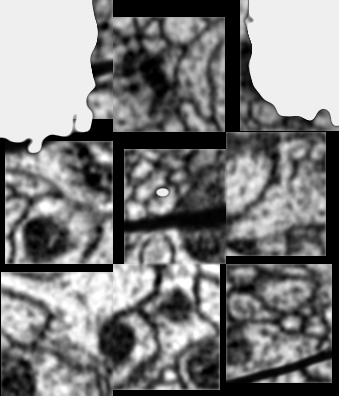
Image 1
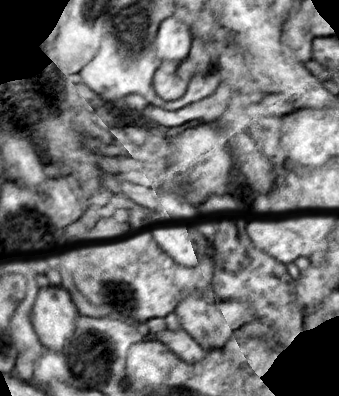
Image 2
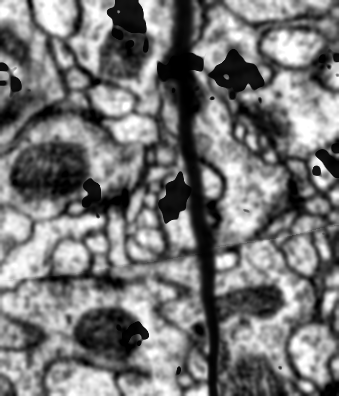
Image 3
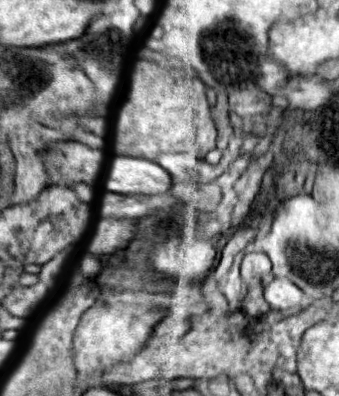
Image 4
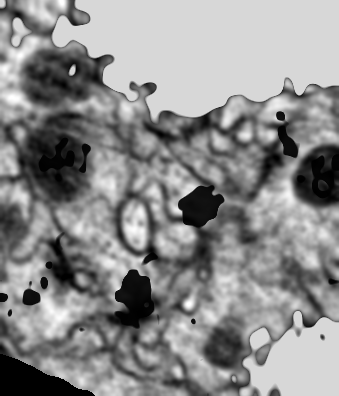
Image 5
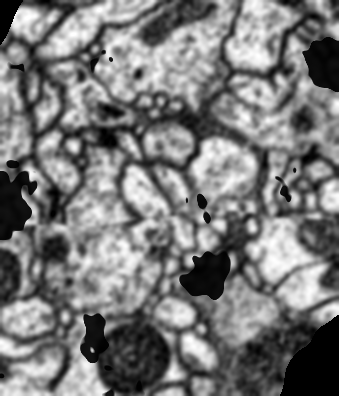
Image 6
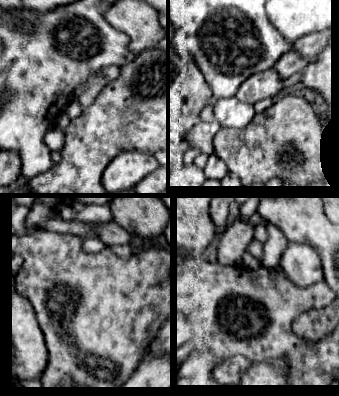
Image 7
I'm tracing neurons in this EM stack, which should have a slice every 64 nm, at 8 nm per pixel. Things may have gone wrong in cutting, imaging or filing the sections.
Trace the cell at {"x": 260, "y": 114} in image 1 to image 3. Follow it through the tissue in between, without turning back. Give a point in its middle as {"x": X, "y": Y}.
{"x": 144, "y": 129}

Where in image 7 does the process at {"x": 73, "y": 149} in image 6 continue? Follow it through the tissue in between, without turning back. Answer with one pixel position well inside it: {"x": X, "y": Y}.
{"x": 36, "y": 73}

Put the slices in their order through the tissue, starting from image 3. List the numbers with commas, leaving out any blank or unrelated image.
3, 5, 7, 6, 2, 4, 1

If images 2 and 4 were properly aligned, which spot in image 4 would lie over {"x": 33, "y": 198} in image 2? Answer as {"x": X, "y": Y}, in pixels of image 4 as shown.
{"x": 263, "y": 86}

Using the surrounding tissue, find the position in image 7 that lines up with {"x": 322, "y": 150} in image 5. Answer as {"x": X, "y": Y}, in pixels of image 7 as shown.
{"x": 266, "y": 310}

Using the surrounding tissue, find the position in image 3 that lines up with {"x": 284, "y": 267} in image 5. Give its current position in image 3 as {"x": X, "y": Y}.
{"x": 196, "y": 327}

